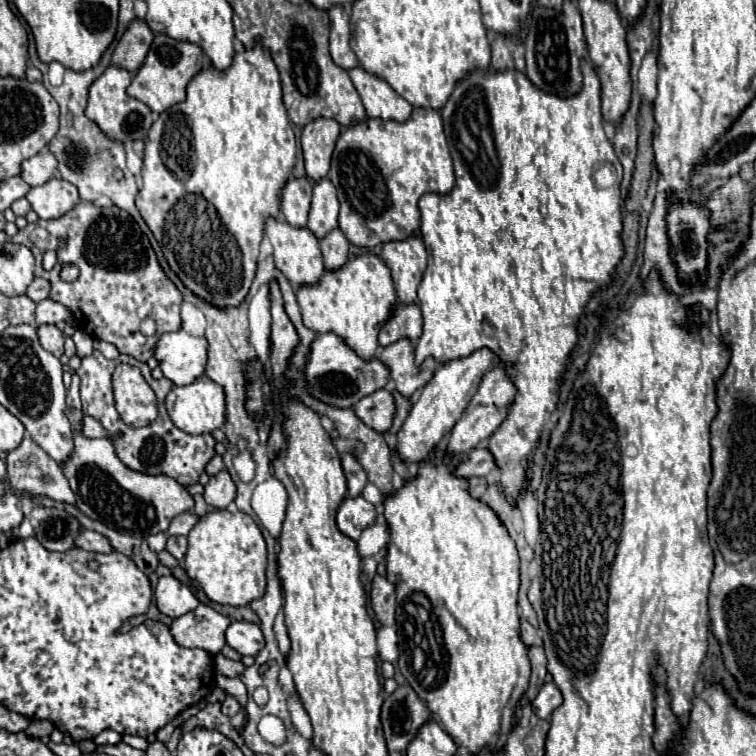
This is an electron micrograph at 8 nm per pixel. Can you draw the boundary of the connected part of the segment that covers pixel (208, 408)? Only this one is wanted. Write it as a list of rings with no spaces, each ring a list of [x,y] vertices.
[[[207,375],[205,379],[195,379],[189,385],[183,387],[173,387],[165,399],[165,407],[169,411],[171,421],[185,433],[189,435],[201,435],[201,433],[211,433],[213,429],[221,429],[225,423],[225,395],[223,389],[213,383]]]

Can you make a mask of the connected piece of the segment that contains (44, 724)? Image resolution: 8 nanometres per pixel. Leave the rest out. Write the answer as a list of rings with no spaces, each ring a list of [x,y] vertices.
[[[33,719],[31,721],[31,725],[25,729],[29,735],[33,735],[33,737],[37,737],[37,739],[41,739],[41,737],[45,737],[45,735],[51,735],[51,731],[55,729],[55,725],[51,723],[51,721],[47,721],[47,719]]]

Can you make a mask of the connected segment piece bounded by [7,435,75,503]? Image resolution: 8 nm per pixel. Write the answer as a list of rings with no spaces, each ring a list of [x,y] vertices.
[[[25,435],[23,443],[7,455],[7,479],[9,479],[15,495],[21,495],[21,493],[45,495],[45,497],[51,497],[55,501],[75,503],[75,495],[69,489],[67,479],[63,477],[59,463],[49,459],[49,455],[45,455],[45,451],[41,451],[41,447],[37,447],[37,443],[33,443],[33,439],[29,439],[29,435]]]

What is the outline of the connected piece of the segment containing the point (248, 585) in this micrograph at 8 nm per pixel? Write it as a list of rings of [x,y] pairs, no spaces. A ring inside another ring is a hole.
[[[215,509],[211,513],[199,517],[199,523],[191,529],[187,539],[189,539],[189,549],[185,555],[185,571],[191,579],[195,579],[203,587],[205,595],[211,601],[223,603],[223,605],[247,605],[265,593],[267,547],[265,547],[261,529],[247,513],[243,513],[243,511],[231,513],[227,509]]]

